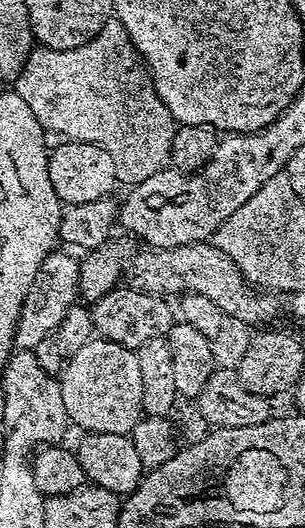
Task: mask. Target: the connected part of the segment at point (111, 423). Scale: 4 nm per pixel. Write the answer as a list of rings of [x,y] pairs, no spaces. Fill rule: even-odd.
[[[101,338],[91,339],[82,352],[76,353],[64,372],[64,395],[70,424],[79,424],[98,438],[126,436],[140,423],[142,383],[140,362],[131,349],[122,348]]]

